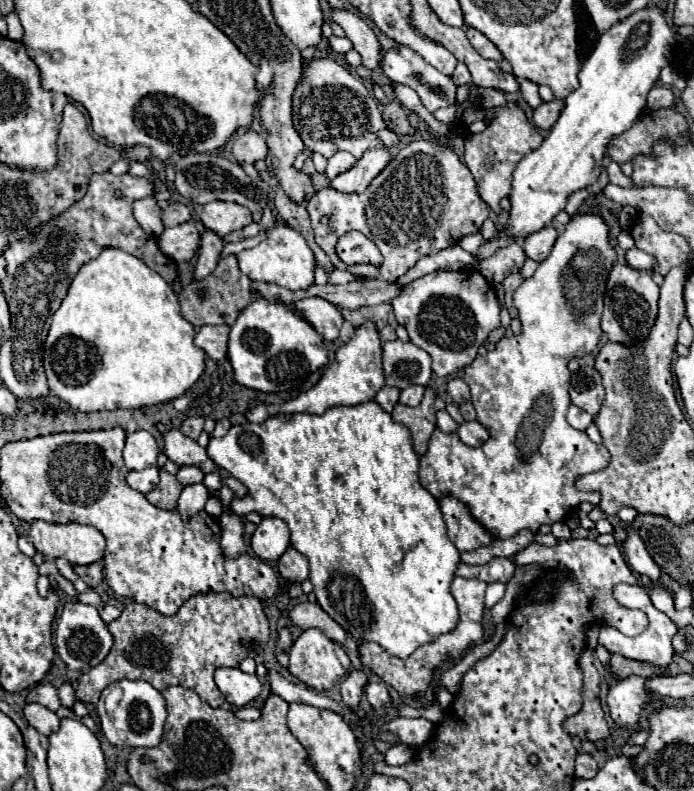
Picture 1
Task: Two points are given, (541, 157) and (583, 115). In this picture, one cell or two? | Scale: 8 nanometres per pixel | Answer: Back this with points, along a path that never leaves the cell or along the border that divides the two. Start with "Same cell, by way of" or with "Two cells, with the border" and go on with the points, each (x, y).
Same cell, by way of (571, 122)

